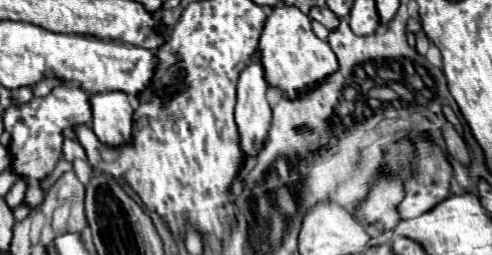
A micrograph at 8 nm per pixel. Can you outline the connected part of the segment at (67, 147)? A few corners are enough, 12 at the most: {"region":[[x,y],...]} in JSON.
{"region":[[65,139],[63,155],[67,161],[87,161],[79,141]]}

